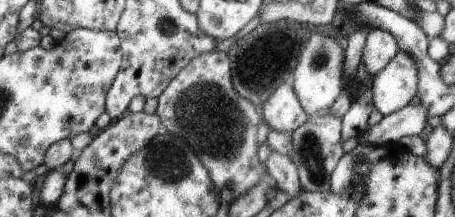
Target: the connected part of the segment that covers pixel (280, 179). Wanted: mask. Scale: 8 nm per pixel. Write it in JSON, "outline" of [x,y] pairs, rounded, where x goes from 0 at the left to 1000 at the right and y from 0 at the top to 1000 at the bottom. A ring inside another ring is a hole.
{"outline":[[[598,691],[580,760],[585,765],[585,788],[607,839],[609,871],[626,880],[640,908],[657,894],[664,848],[657,820],[655,774],[635,719]]]}

